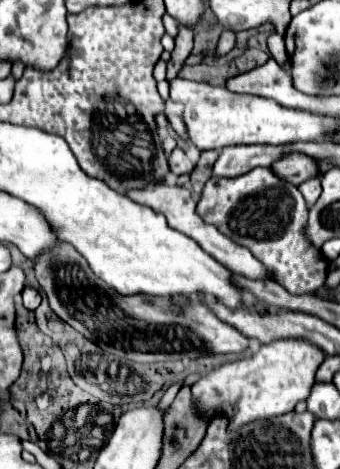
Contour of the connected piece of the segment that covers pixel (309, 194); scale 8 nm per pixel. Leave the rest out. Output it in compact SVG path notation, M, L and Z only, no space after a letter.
M310 177L308 181L300 183L300 185L298 185L298 189L300 189L300 193L304 195L304 199L306 199L308 207L310 207L310 205L314 205L314 203L316 203L316 199L320 197L320 193L322 193L320 177Z

